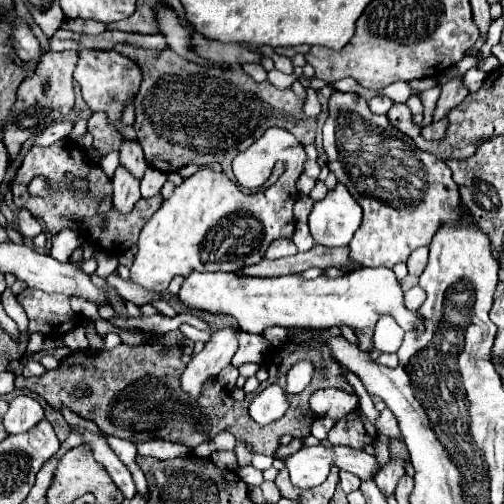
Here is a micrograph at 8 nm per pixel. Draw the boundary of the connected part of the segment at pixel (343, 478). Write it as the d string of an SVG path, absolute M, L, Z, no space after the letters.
M345 470L339 472L339 482L341 482L341 488L343 488L345 494L349 494L351 490L357 490L359 484L361 484L361 480L359 480L355 474L349 474L349 472L345 472Z

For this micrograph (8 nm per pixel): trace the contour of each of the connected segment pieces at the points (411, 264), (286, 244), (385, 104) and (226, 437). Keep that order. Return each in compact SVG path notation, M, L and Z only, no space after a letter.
M417 248L409 260L407 260L407 268L409 268L409 274L413 276L419 276L423 270L425 270L425 262L427 262L427 254L429 250L427 248Z
M277 240L277 242L271 242L271 246L265 252L265 258L277 260L283 256L293 256L293 254L297 254L297 246L291 240Z
M377 96L373 100L369 100L369 108L371 112L375 114L387 114L387 110L393 106L393 100L391 98L383 98L383 96Z
M221 432L213 438L217 450L233 450L235 448L235 438L229 432Z

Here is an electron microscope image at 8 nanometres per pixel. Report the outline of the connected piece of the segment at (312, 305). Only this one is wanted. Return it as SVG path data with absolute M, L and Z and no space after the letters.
M361 268L347 272L341 278L319 276L315 280L303 280L295 274L279 278L253 278L235 276L227 272L189 274L179 290L179 300L193 312L229 314L237 318L239 326L251 334L263 334L271 326L327 330L333 326L349 326L351 330L375 328L381 316L391 316L405 332L421 336L425 332L425 320L417 310L405 306L405 296L399 280L389 268Z

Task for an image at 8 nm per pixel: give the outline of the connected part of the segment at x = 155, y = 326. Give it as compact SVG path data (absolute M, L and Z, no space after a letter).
M182 313L172 318L160 314L154 314L151 318L133 318L133 316L123 318L123 316L117 314L117 316L113 316L109 322L111 322L113 326L117 326L117 328L135 327L160 335L179 329L183 323L192 325L200 330L211 332L207 322L203 318L188 313Z

